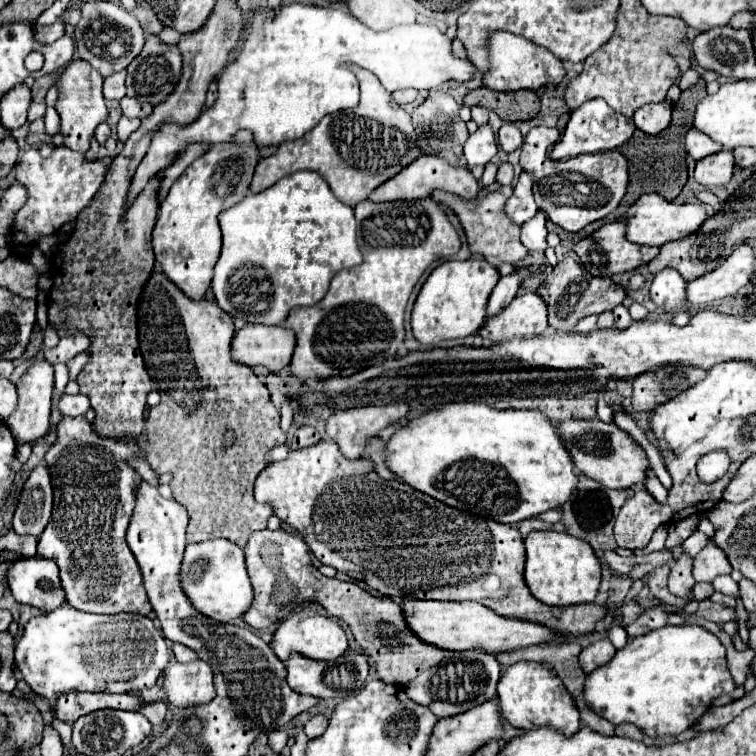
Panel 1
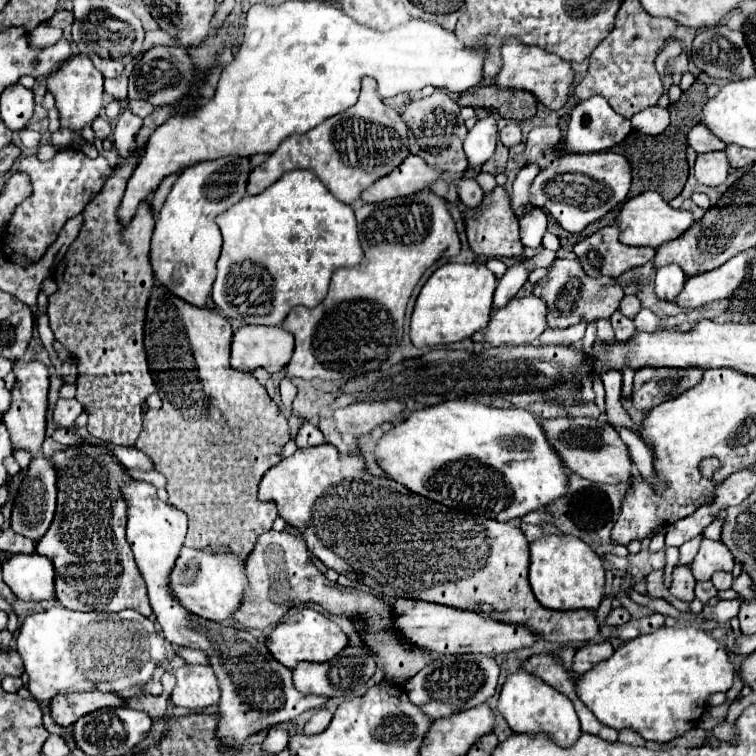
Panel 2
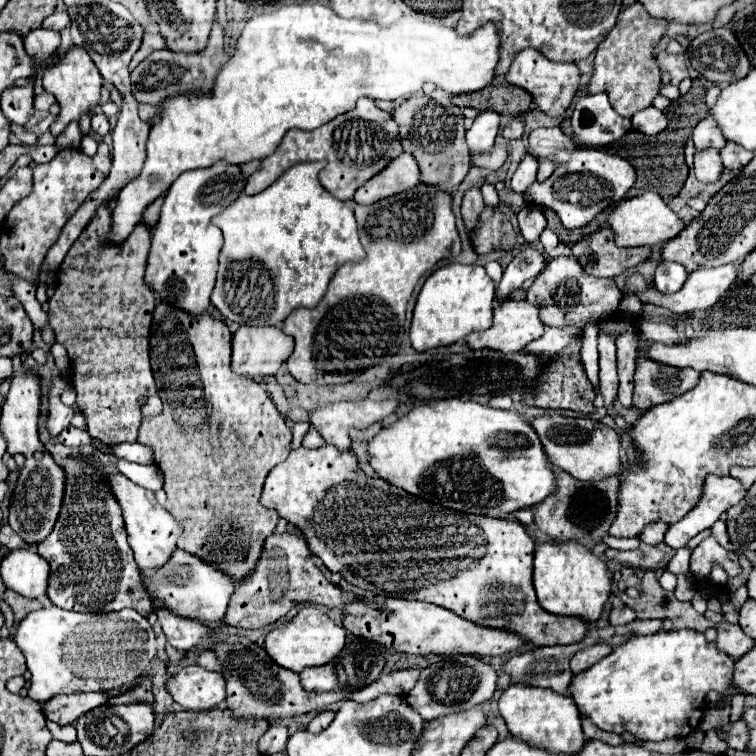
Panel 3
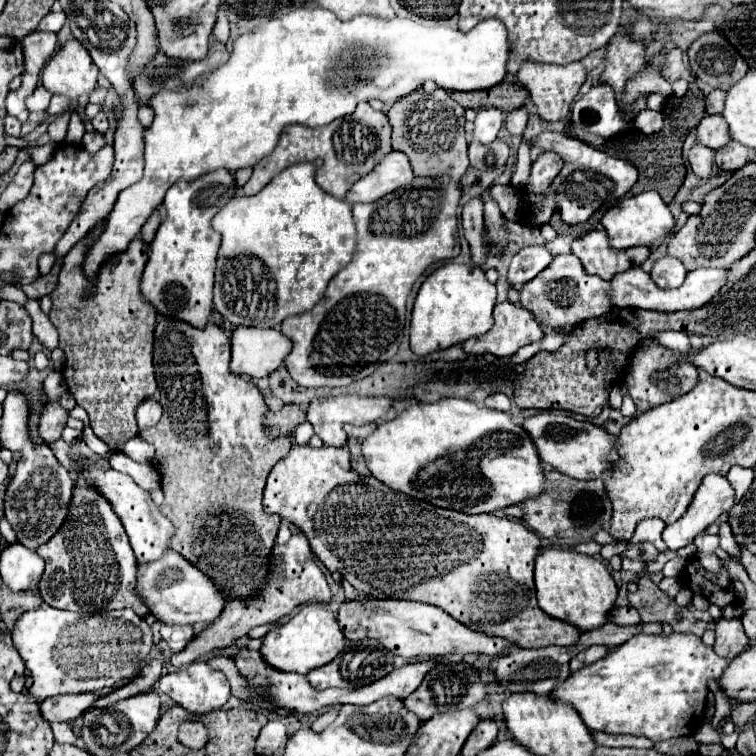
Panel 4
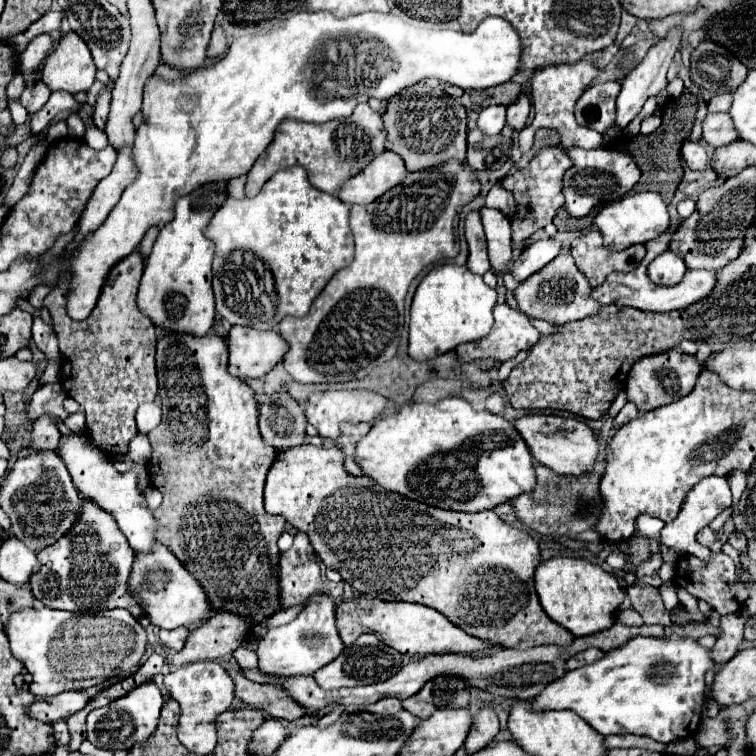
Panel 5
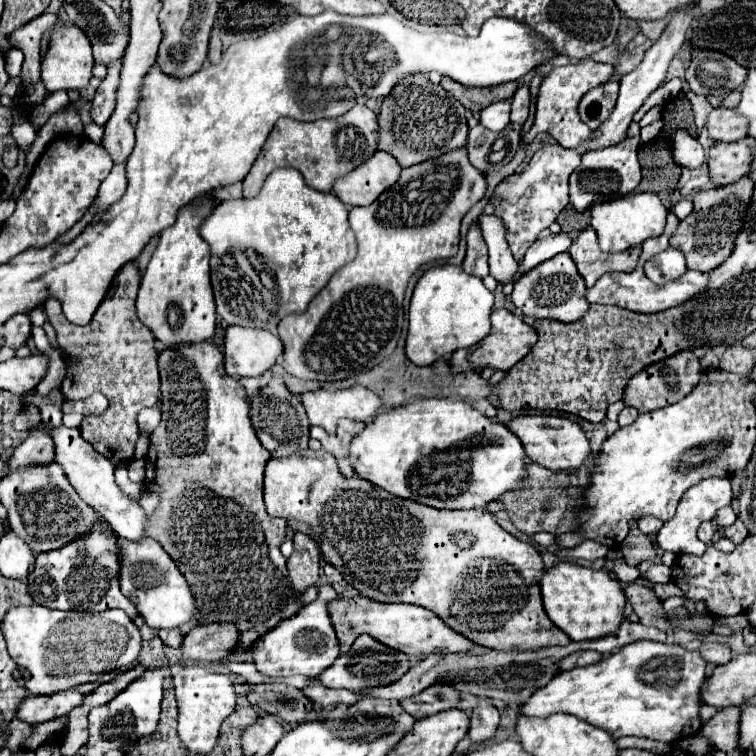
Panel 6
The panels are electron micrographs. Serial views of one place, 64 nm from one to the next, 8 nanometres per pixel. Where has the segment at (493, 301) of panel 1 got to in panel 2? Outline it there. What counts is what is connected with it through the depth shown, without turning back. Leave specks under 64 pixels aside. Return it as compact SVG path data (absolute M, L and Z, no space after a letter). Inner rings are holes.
M526 258L518 260L514 266L510 266L506 270L506 274L498 280L498 286L494 292L494 308L502 308L504 304L508 304L516 296L516 292L524 286L530 272L532 272L532 268L528 266Z

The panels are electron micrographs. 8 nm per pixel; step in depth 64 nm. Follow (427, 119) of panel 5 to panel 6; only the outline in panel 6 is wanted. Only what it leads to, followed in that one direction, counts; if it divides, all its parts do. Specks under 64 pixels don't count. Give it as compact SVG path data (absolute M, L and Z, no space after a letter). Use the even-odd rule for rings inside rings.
M410 74L398 80L392 92L382 100L378 130L378 150L392 154L402 168L408 168L420 160L436 158L466 144L466 108L454 96L448 96L440 84L432 84L424 74Z

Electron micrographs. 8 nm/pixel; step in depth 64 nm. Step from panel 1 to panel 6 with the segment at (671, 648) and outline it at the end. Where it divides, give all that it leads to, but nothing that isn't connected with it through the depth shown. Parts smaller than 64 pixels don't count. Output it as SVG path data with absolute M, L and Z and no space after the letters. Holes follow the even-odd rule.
M632 642L606 660L560 672L544 688L538 688L520 708L522 716L548 718L564 712L588 724L604 728L614 738L642 736L674 744L700 732L700 686L706 660L678 644Z

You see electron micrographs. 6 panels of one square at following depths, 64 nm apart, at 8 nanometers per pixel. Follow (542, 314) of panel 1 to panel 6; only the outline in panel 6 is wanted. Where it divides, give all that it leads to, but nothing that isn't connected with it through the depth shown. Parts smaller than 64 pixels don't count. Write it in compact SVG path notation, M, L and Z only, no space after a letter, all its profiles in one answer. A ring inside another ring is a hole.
M496 310L492 312L490 316L492 320L492 328L490 328L490 334L480 342L480 344L474 344L472 348L464 348L464 350L456 350L454 354L448 356L448 364L450 364L450 370L452 374L458 374L458 372L466 372L466 370L480 370L480 368L494 368L494 370L510 370L516 362L520 362L530 350L532 346L536 344L538 336L536 336L536 330L528 324L524 324L520 320L520 316L516 314L510 314L508 310Z

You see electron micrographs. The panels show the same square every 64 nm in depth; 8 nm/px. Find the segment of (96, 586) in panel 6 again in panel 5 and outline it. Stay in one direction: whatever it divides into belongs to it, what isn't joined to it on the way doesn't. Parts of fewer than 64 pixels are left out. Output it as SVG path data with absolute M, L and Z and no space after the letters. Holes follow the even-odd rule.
M92 502L82 504L82 516L74 528L62 536L60 542L38 552L40 570L32 574L30 588L36 600L42 600L48 608L70 610L80 614L96 614L110 608L126 608L134 618L142 618L144 612L128 592L128 576L132 570L134 552L126 536L118 530L108 512L96 508Z

